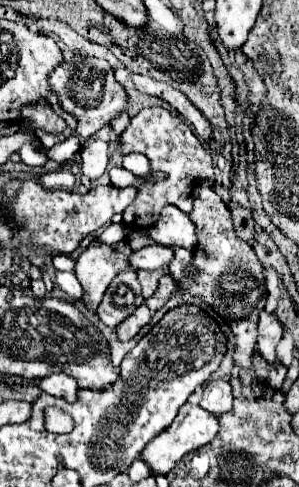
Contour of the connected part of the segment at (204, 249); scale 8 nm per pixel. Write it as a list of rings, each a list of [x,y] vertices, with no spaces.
[[[211,187],[199,189],[189,219],[197,227],[197,245],[193,249],[193,261],[185,271],[185,277],[177,283],[177,291],[201,297],[219,317],[225,317],[229,321],[231,333],[235,335],[233,365],[247,369],[251,367],[253,355],[257,353],[257,317],[267,299],[263,263],[257,259],[253,247],[237,237],[227,205]]]

